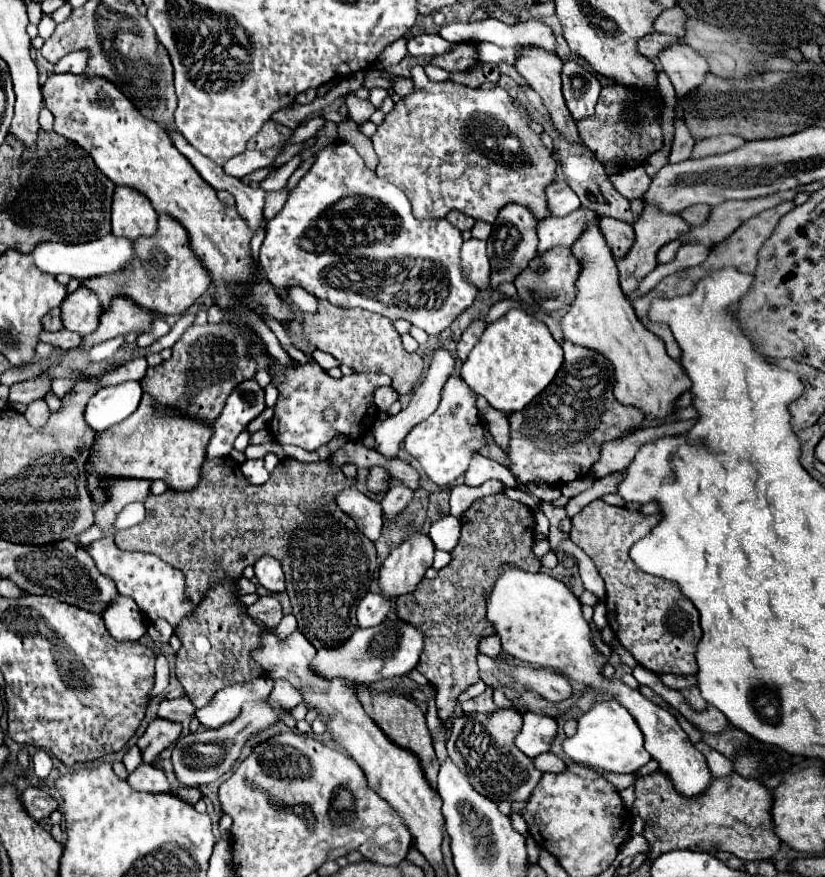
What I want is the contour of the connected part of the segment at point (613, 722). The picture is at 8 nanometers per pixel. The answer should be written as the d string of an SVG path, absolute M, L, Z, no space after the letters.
M617 701L595 703L579 721L577 733L563 741L563 753L569 761L585 765L593 771L613 771L613 773L637 773L643 765L651 761L643 747L643 733L635 719Z

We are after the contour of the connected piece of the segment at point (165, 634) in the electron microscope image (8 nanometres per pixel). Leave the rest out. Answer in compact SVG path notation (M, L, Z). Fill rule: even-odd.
M164 619L151 622L149 624L147 634L157 644L168 643L171 636L174 634L174 629Z

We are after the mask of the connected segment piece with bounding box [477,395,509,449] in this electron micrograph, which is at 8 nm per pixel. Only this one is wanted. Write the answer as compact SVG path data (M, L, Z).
M477 395L477 409L479 409L479 415L481 419L485 421L485 427L487 431L493 435L493 439L497 441L497 445L501 449L507 447L507 441L509 441L509 421L507 421L507 415L505 413L499 413L497 409L493 409L483 397Z

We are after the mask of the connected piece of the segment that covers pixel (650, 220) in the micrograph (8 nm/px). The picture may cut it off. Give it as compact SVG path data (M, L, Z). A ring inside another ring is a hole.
M647 207L645 213L643 213L643 217L639 217L639 219L635 221L633 229L635 229L635 243L633 243L633 247L629 249L629 253L627 253L623 259L617 261L619 283L621 283L621 289L623 289L625 295L629 295L633 289L637 289L637 285L641 283L641 279L643 279L649 271L655 269L655 265L657 265L657 259L655 259L657 251L659 251L665 243L669 243L669 241L677 239L681 233L685 233L685 231L689 229L689 225L687 225L679 215L663 215L663 213Z

